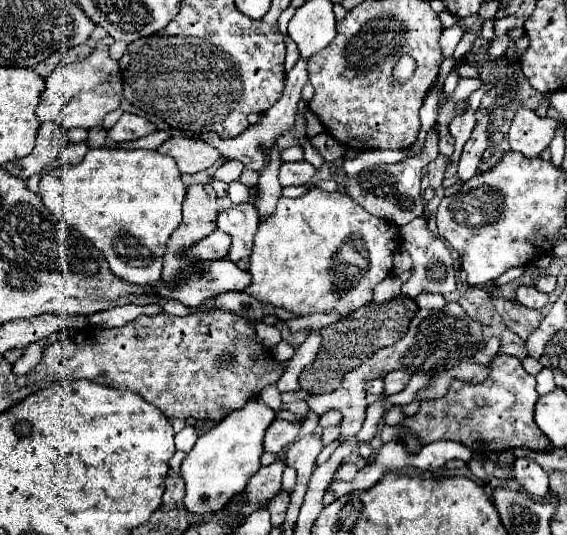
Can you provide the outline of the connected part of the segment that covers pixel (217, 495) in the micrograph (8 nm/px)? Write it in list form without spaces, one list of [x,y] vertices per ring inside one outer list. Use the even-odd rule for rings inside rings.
[[[251,400],[241,410],[225,416],[207,434],[199,436],[195,448],[181,464],[181,476],[185,480],[185,508],[195,514],[217,512],[225,508],[231,496],[245,490],[247,480],[261,468],[263,436],[269,424],[275,420],[275,410],[261,400]]]

